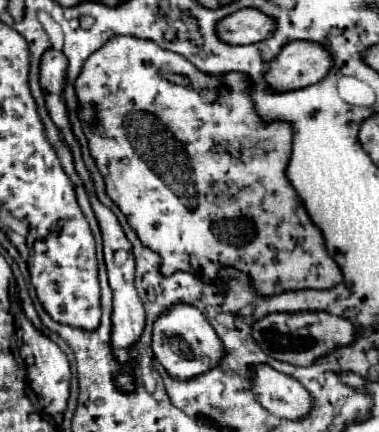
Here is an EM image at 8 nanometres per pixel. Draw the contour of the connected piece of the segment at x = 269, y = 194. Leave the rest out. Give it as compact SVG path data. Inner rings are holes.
M117 35L111 37L101 49L97 49L89 59L85 61L77 81L75 81L75 93L79 103L89 105L87 109L91 111L91 117L83 119L83 133L89 143L89 153L93 161L97 163L97 169L105 181L105 191L107 195L117 203L123 215L127 215L129 225L137 231L139 239L153 251L161 255L161 273L171 275L175 271L187 271L187 273L197 273L201 279L211 281L215 279L215 273L219 267L233 265L239 271L245 271L251 275L257 291L261 295L275 295L281 291L295 291L295 289L331 289L333 285L341 283L341 271L337 263L329 257L323 235L321 231L313 225L309 219L305 207L301 205L299 197L295 195L293 187L289 185L285 177L285 167L291 155L291 127L289 123L273 121L269 125L261 123L261 119L253 111L253 103L249 99L247 91L247 77L241 73L229 73L225 77L213 79L205 73L201 73L197 67L193 67L185 57L171 53L167 49L161 49L153 41L137 39L137 37L125 37ZM175 75L187 77L189 85L179 85L175 83Z

